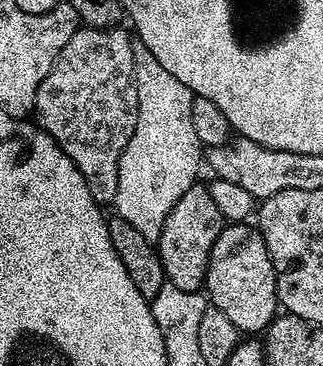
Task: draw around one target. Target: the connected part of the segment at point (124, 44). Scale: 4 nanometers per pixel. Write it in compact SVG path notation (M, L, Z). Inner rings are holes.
M79 28L72 40L64 44L56 64L50 69L48 76L44 76L40 88L36 88L36 100L32 111L37 125L46 130L48 136L52 136L52 140L56 140L58 147L70 157L72 164L80 168L80 176L84 176L88 192L92 192L99 204L113 203L120 176L120 156L136 128L138 101L132 60L134 42L131 35L127 34L122 28Z

